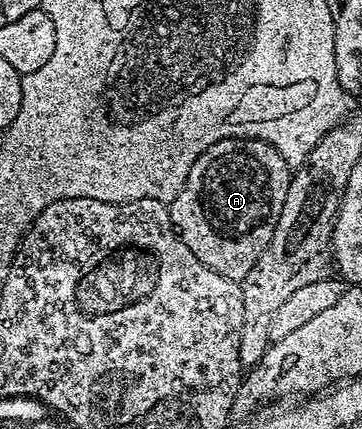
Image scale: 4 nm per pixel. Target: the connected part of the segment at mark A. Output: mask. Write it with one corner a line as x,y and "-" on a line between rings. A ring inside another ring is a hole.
222,138
220,142
210,146
197,159
189,172
189,176
185,180
183,191
169,203
171,222
175,225
175,230
179,233
180,240
186,244
189,252
193,252
193,256
197,256
197,260
201,260
201,264
205,264
205,268
213,268
213,272
217,272
234,282
242,283
243,278
249,276
249,272
257,264
257,260
263,254
266,254
268,248
271,246
275,229
281,220
281,208
285,208
285,192
289,192
292,173
292,167
287,165
287,162
281,156
281,152
277,152
277,148
273,148
265,140
261,140
260,138

